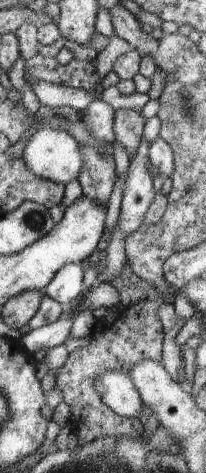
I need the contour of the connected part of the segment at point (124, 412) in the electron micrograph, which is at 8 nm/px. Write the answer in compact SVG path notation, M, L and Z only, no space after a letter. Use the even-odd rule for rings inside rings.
M106 371L96 379L96 390L103 402L119 416L137 418L145 409L127 373Z

